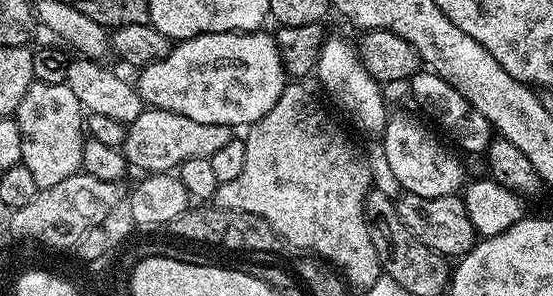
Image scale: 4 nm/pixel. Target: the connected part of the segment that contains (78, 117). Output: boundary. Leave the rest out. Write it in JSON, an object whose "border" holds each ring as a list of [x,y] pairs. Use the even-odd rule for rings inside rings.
{"border":[[[34,80],[24,91],[16,114],[20,127],[20,151],[22,164],[28,167],[36,187],[47,189],[63,179],[68,179],[82,168],[84,151],[84,110],[72,87],[60,83],[44,83]]]}

